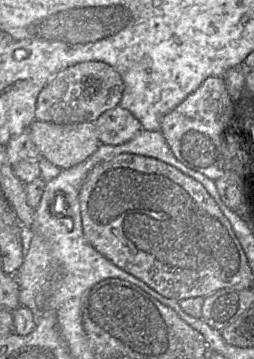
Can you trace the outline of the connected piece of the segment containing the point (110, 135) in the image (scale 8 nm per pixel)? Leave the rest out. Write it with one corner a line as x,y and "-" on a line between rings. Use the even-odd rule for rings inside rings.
120,106
104,112
94,124
100,145
122,145
142,130
132,113

